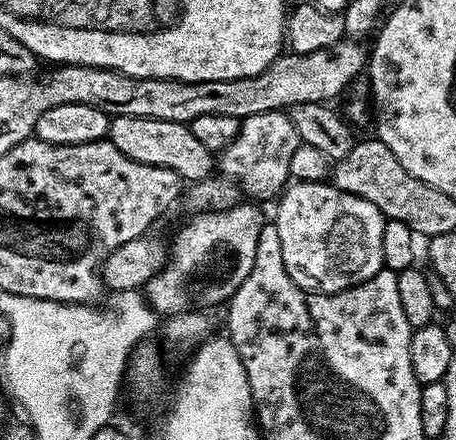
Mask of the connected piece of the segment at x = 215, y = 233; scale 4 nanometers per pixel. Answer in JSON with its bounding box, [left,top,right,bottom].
[143,202,267,318]

